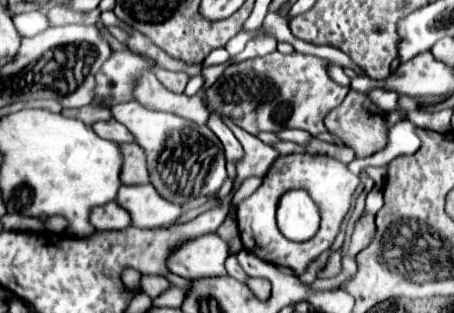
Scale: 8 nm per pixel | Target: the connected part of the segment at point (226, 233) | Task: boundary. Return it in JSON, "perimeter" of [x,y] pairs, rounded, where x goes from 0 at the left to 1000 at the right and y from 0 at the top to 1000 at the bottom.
{"perimeter":[[[502,681],[498,706],[480,725],[480,744],[485,744],[485,757],[489,757],[498,776],[507,776],[511,764],[524,757],[524,732],[520,732],[520,712],[515,712],[515,700],[511,700],[511,681]]]}

